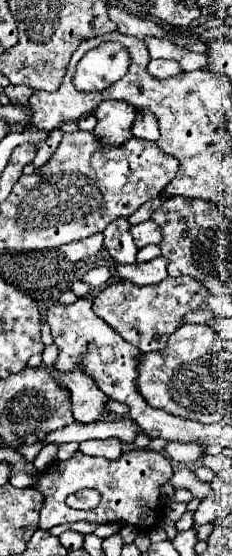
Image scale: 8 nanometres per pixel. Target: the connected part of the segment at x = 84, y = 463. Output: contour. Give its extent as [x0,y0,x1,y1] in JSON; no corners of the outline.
[38,450,172,530]

